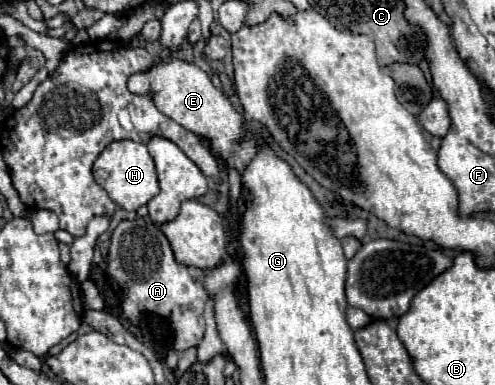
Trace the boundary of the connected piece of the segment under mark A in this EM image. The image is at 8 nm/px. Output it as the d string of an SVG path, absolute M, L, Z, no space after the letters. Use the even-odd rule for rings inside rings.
M139 216L135 220L121 222L111 236L107 264L109 264L109 274L123 288L123 316L125 318L137 324L143 312L159 314L167 318L173 326L175 350L185 352L189 348L199 346L205 333L206 325L205 321L201 321L201 317L208 296L204 288L195 282L193 274L189 274L189 268L175 260L171 246L165 234L159 230L159 226ZM191 312L194 316L192 320L181 321L181 314L188 316Z

